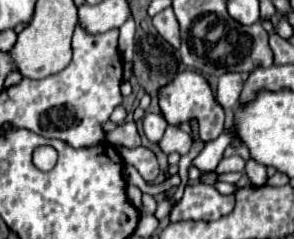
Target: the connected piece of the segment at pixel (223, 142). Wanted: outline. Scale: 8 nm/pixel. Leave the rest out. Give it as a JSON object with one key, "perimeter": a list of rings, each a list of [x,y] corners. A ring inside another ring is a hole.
{"perimeter":[[[233,126],[229,132],[223,132],[219,138],[215,138],[215,140],[211,140],[211,142],[205,142],[203,150],[201,150],[199,156],[191,162],[191,166],[199,168],[201,172],[215,170],[217,164],[223,160],[225,148],[231,144],[231,140],[235,140],[235,136],[237,136],[237,126]]]}

